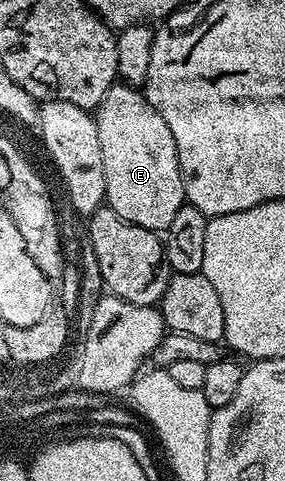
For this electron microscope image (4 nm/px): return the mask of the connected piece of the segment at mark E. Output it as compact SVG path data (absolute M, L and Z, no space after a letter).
M116 82L106 91L97 108L93 109L92 115L96 122L96 134L100 134L100 158L104 166L104 186L106 187L105 203L112 210L116 210L116 214L120 214L120 218L124 218L124 222L132 222L136 226L144 226L144 230L148 230L151 234L165 233L166 228L172 226L172 218L176 218L176 213L186 203L186 191L180 174L180 162L176 154L176 138L172 138L172 130L168 130L168 122L164 122L164 118L160 118L157 110L146 101L145 91L134 88L131 84L121 82Z

